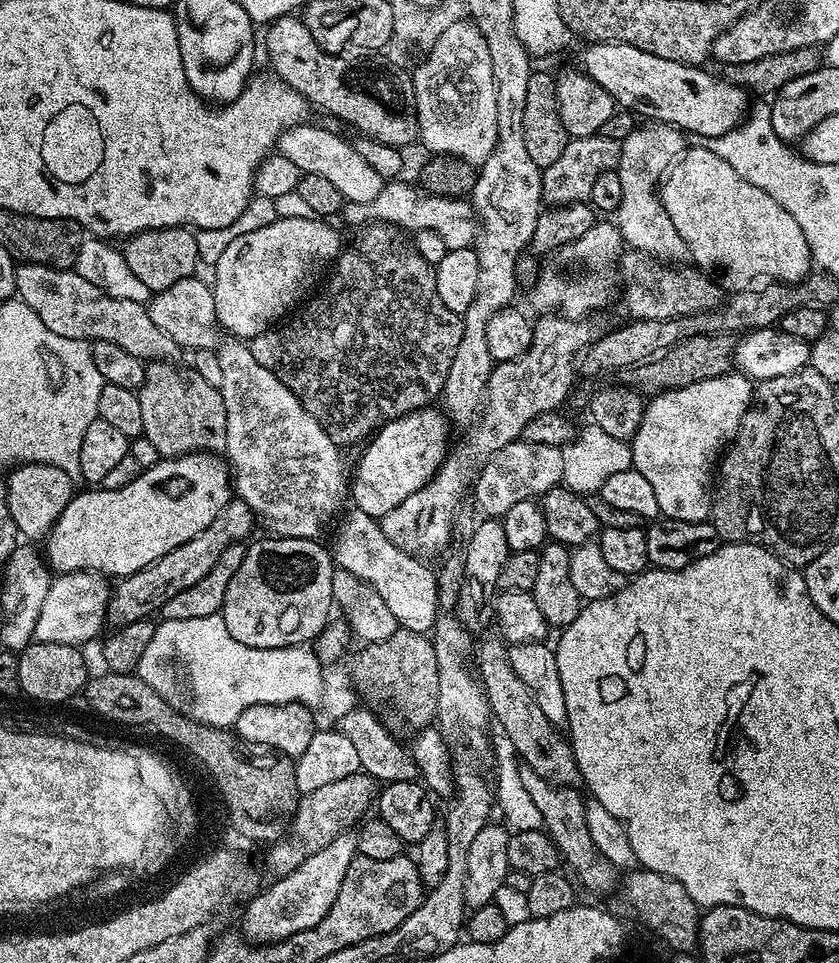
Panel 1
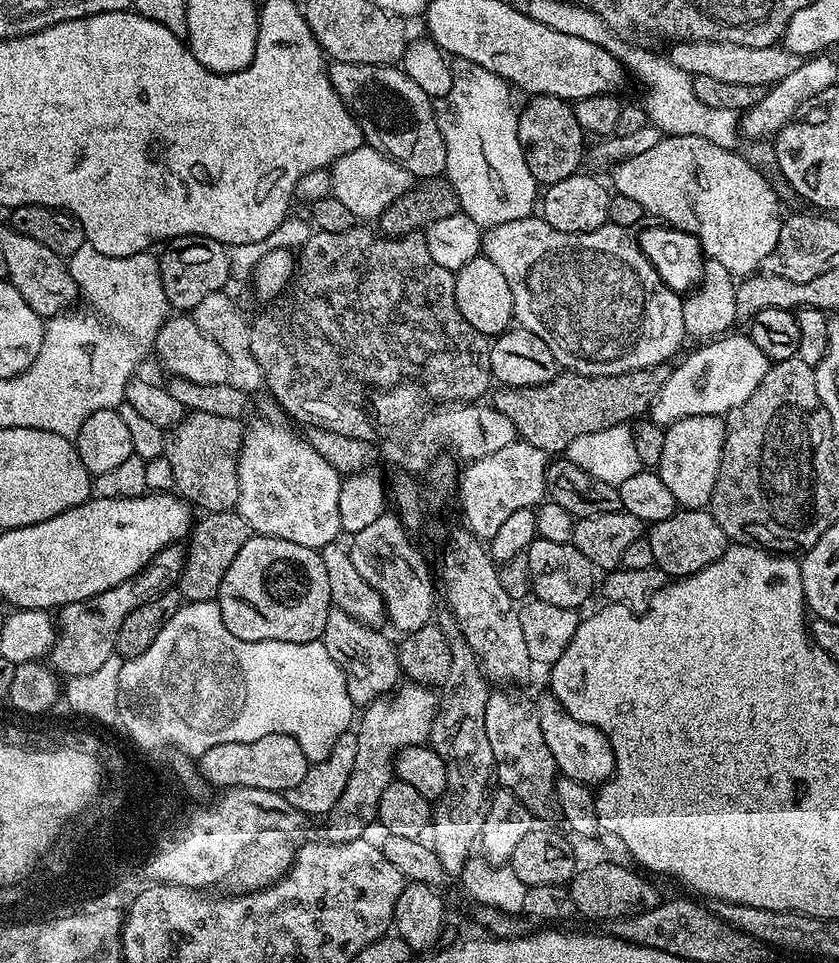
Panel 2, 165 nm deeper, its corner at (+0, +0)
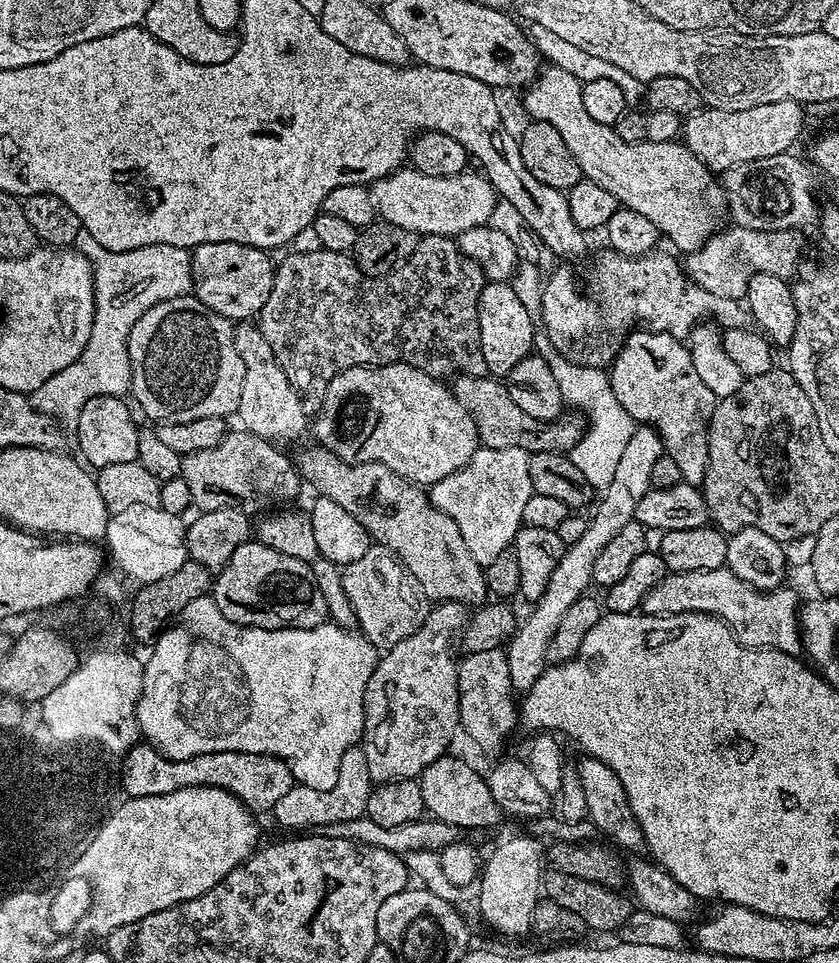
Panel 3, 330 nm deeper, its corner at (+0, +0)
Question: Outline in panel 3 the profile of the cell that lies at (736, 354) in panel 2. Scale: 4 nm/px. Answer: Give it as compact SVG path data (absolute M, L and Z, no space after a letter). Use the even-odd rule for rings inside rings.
M636 426L633 432L627 433L622 450L622 458L618 458L618 467L614 469L614 479L610 486L606 486L595 501L596 513L590 516L586 526L586 534L578 538L578 542L567 545L562 555L556 561L554 574L550 574L550 582L542 594L542 598L531 605L532 613L519 621L518 627L513 631L511 640L506 645L506 653L510 670L510 682L515 691L527 694L530 686L534 686L537 678L544 673L548 660L548 647L554 630L558 630L558 622L562 620L562 614L574 606L579 596L585 595L592 584L592 571L594 570L594 558L602 552L602 546L614 538L636 515L638 502L648 493L652 487L652 471L654 462L658 462L660 456L665 455L664 444L660 441L660 435L651 426Z

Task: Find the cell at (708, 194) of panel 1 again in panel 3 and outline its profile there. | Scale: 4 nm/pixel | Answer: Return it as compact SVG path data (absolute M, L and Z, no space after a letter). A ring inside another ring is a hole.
M547 68L523 93L524 108L532 115L529 117L554 126L562 134L566 150L574 154L581 173L602 186L602 190L610 190L623 207L650 218L661 237L673 244L673 249L681 248L684 254L698 251L717 233L722 224L720 219L726 216L724 190L717 177L716 180L712 177L713 169L703 164L683 142L654 142L647 138L633 142L620 137L613 125L594 122L586 114L586 106L582 106L581 81L564 68Z

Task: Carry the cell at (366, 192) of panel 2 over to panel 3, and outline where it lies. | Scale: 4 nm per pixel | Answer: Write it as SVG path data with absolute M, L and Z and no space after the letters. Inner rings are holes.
M404 166L373 182L370 186L372 205L385 224L414 230L421 237L458 238L474 226L489 223L492 211L496 209L498 197L492 181L487 175L479 175L465 170L458 176L427 176L411 166Z

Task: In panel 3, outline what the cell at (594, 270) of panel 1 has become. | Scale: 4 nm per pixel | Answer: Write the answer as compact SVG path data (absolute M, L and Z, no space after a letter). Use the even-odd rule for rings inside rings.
M604 250L604 253L602 253L601 256L593 262L592 269L590 269L588 272L588 292L592 296L583 296L583 294L580 293L580 288L578 285L576 285L576 280L574 277L572 277L572 272L568 268L558 269L557 272L549 278L549 280L547 277L546 283L543 285L544 313L542 316L542 323L544 322L544 326L548 330L548 332L546 332L546 338L553 343L554 347L556 347L556 350L561 356L564 356L576 364L607 369L609 365L611 365L612 361L616 359L616 354L620 351L626 337L633 331L634 325L632 325L632 323L634 323L635 320L641 320L641 322L644 323L641 325L651 326L653 329L659 330L661 332L670 332L677 338L687 337L689 333L691 333L692 329L696 327L698 321L701 318L707 317L704 316L707 314L707 312L713 312L713 314L717 316L715 319L719 321L719 323L723 325L725 329L737 327L739 320L736 319L739 318L740 312L738 309L736 309L738 307L735 303L723 300L720 297L715 297L714 294L708 293L706 290L700 288L699 285L693 283L692 280L689 279L689 277L686 275L685 269L682 267L681 261L676 261L675 258L671 256L671 254L673 255L671 251L668 251L669 253L660 251L661 250L653 250L648 252L645 256L623 256L622 254L618 254L617 252L611 250Z

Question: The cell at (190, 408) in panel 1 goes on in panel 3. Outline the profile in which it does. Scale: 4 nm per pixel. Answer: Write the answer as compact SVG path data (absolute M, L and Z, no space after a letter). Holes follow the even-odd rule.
M247 430L239 431L229 431L222 442L210 446L210 450L198 450L183 457L180 476L189 487L192 504L200 512L239 508L249 514L260 514L273 506L283 505L283 500L294 499L300 492L302 477L293 457L279 452L271 439L255 436Z

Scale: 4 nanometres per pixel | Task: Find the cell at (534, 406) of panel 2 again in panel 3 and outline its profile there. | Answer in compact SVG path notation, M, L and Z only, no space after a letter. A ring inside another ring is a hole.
M461 376L455 377L454 395L456 401L471 414L476 424L476 435L479 443L486 448L521 448L529 454L538 452L571 453L573 446L584 437L586 420L583 415L574 416L557 415L554 420L542 420L528 412L523 412L512 401L512 396L507 392L499 379L488 376Z

